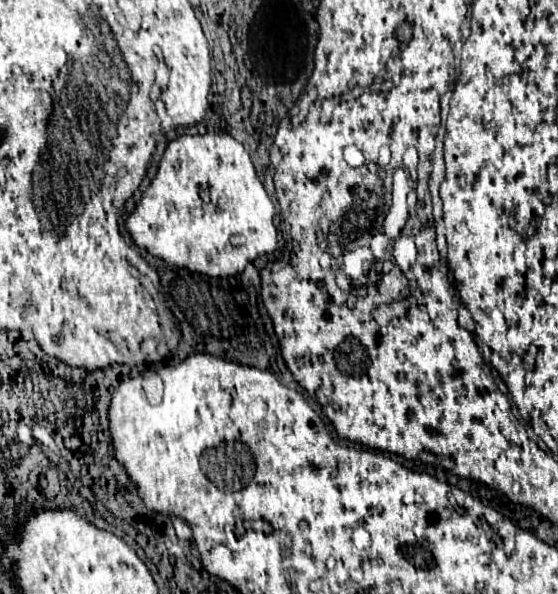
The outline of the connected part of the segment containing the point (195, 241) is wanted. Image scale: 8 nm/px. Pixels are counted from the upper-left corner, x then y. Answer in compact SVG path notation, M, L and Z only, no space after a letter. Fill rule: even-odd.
M181 134L171 140L161 156L159 170L135 210L125 220L125 228L139 248L147 248L153 256L167 264L187 268L207 276L233 276L241 272L249 260L269 254L277 248L277 230L273 226L275 204L267 196L249 152L229 134Z

